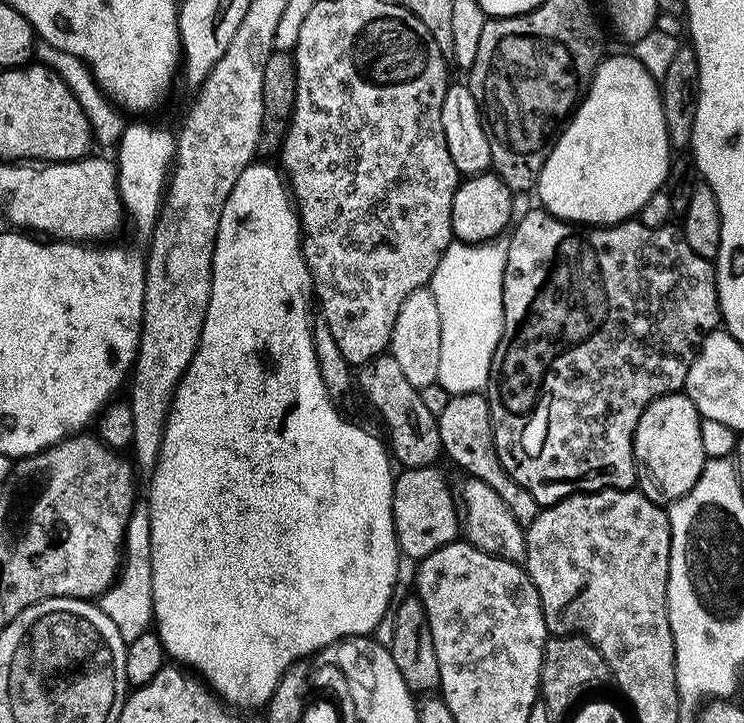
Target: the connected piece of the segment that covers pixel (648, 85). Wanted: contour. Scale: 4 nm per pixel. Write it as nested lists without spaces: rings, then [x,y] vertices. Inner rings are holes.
[[[631,54],[611,56],[609,55],[601,60],[600,65],[596,67],[596,73],[592,79],[591,86],[588,87],[588,93],[584,96],[584,101],[572,113],[568,125],[565,126],[564,132],[560,135],[558,142],[554,146],[554,150],[546,158],[546,166],[542,166],[540,176],[536,179],[534,192],[538,200],[538,195],[540,195],[541,201],[539,200],[539,203],[544,211],[549,212],[552,216],[557,216],[559,220],[567,220],[571,223],[583,224],[585,226],[607,226],[633,219],[633,217],[640,213],[642,206],[646,206],[646,202],[650,202],[652,195],[665,187],[668,169],[672,166],[674,149],[666,130],[666,114],[662,110],[662,98],[660,97],[660,85],[657,77],[651,76],[646,70],[646,66],[642,66],[642,62],[638,62],[636,57]]]

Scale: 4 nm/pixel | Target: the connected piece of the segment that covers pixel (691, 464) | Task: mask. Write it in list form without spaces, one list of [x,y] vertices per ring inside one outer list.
[[[683,391],[660,396],[638,418],[632,439],[632,459],[636,462],[639,491],[655,504],[667,506],[682,498],[698,482],[706,463],[702,450],[699,410]]]

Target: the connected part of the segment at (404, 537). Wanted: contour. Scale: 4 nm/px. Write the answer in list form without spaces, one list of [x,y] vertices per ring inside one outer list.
[[[439,467],[404,468],[392,481],[392,530],[394,544],[409,556],[413,562],[425,560],[434,550],[443,544],[453,543],[458,536],[458,500],[452,497],[444,476],[439,472]]]

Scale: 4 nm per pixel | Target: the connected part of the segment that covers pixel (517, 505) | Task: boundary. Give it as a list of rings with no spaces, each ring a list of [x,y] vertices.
[[[467,392],[461,396],[445,399],[444,409],[438,413],[443,455],[449,456],[471,479],[486,482],[502,502],[506,502],[511,519],[517,525],[527,526],[534,522],[538,505],[526,491],[502,466],[496,453],[496,443],[492,440],[492,415],[488,409],[487,395],[480,392]]]

